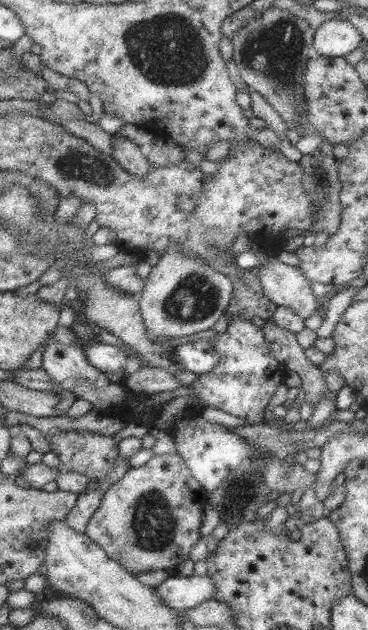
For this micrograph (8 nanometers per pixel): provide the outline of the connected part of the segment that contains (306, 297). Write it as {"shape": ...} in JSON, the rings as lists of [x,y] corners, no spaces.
{"shape":[[[277,259],[266,260],[258,264],[258,280],[264,296],[274,305],[292,309],[302,320],[314,313],[317,298],[310,290],[310,282],[297,266]]]}

